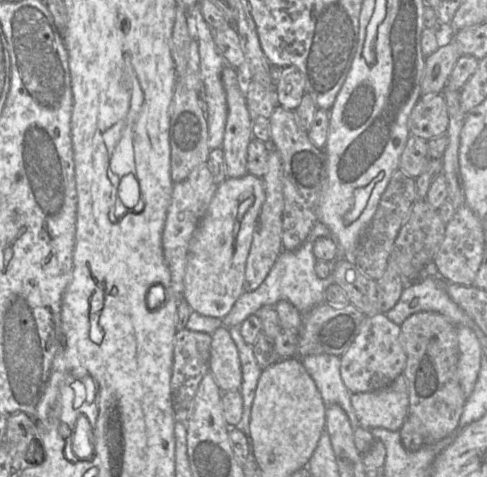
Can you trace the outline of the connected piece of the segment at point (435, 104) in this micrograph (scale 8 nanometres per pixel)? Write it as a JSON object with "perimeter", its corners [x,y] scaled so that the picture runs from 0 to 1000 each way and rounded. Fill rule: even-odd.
{"perimeter":[[[908,197],[864,201],[838,249],[842,281],[877,296],[916,281],[920,264],[922,241]]]}

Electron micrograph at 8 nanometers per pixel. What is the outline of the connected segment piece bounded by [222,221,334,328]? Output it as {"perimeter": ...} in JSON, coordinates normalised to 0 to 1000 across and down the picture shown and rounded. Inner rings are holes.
{"perimeter":[[[653,463],[614,520],[602,526],[577,526],[548,581],[528,606],[497,614],[470,656],[456,669],[456,683],[464,688],[491,686],[505,667],[524,658],[536,644],[544,639],[565,642],[579,629],[598,635],[618,662],[667,633],[667,610],[686,591],[680,572],[671,583],[661,585],[647,570],[651,543],[643,532],[643,516],[655,497],[680,497],[680,488],[671,474]]]}

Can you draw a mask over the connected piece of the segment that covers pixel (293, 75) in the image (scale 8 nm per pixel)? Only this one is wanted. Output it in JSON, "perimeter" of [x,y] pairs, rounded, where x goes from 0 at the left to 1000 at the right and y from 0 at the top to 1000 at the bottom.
{"perimeter":[[[591,138],[573,151],[569,172],[569,216],[604,233],[626,197],[626,164],[608,138]]]}

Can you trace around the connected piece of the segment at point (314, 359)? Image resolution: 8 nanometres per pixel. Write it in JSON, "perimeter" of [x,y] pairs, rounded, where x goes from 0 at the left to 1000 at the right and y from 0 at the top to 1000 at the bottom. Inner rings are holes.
{"perimeter":[[[680,742],[634,744],[620,748],[618,759],[647,801],[667,851],[696,849],[725,901],[733,897],[737,885],[721,851],[721,824],[708,811],[698,786],[698,748]]]}

